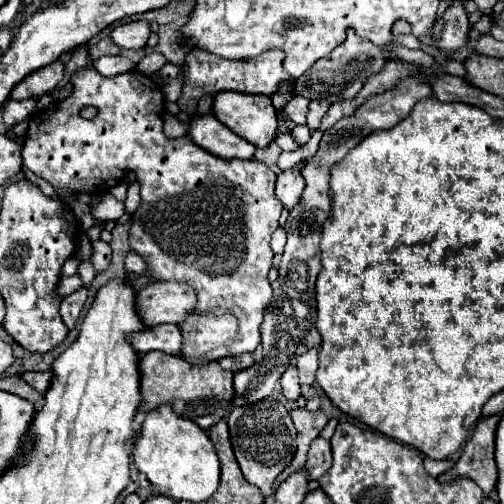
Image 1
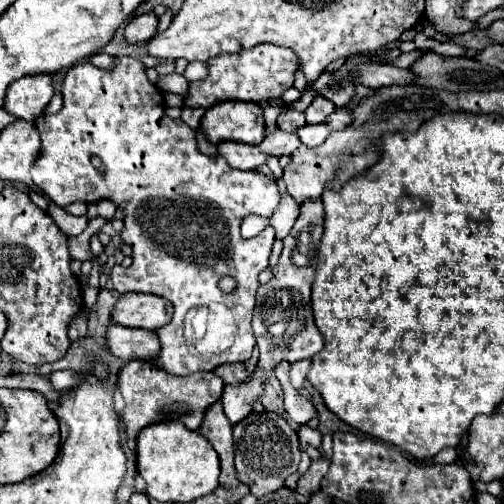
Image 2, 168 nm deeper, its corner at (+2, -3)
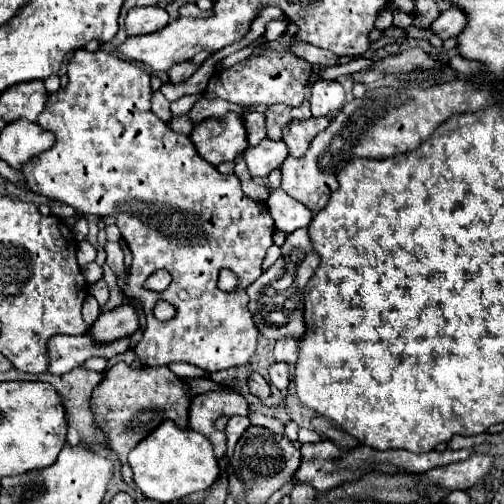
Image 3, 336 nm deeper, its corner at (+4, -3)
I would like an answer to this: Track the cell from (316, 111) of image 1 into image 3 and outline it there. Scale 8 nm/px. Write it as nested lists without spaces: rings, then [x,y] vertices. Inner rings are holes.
[[[319,80],[311,90],[311,114],[317,116],[331,116],[341,110],[345,102],[345,90],[335,80]]]

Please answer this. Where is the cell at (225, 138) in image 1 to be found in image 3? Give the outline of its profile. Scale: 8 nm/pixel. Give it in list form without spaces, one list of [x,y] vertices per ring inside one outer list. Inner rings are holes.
[[[263,138],[257,146],[247,148],[243,152],[243,158],[245,158],[245,164],[247,164],[251,176],[269,176],[271,170],[275,170],[283,164],[287,154],[289,154],[289,150],[285,148],[283,140]]]

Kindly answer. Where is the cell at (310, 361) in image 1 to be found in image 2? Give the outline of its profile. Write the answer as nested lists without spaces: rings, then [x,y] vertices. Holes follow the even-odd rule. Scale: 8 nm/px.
[[[299,360],[291,364],[291,372],[289,372],[289,380],[293,384],[293,388],[303,388],[303,382],[307,378],[307,372],[311,368],[311,360]]]

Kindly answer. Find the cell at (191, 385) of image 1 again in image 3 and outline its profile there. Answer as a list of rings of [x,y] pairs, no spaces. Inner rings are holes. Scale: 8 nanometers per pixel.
[[[117,362],[105,372],[101,384],[93,392],[93,412],[95,420],[109,434],[109,444],[121,454],[121,472],[127,484],[133,484],[127,454],[165,420],[173,420],[181,430],[185,430],[191,400],[191,388],[165,366],[135,370],[125,362]]]

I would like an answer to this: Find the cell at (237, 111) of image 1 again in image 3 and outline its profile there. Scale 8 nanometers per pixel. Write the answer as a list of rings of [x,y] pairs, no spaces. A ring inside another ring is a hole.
[[[227,112],[223,118],[207,118],[193,126],[191,140],[199,156],[213,166],[235,160],[247,148],[245,120],[235,112]]]

